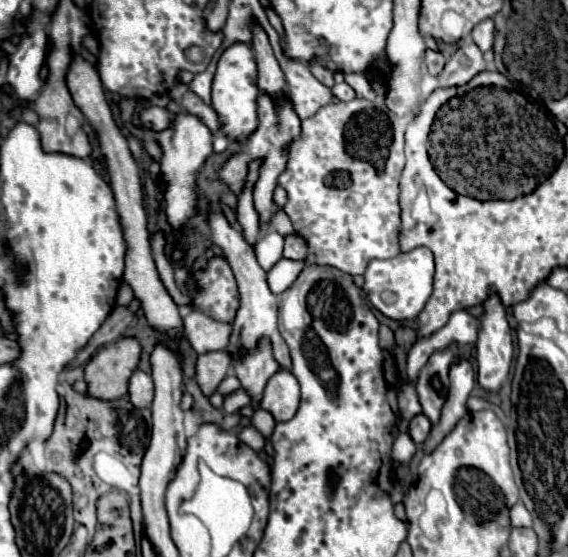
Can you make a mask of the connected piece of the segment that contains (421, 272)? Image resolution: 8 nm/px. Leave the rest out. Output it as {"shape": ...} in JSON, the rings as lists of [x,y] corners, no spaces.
{"shape":[[[415,248],[411,252],[403,252],[389,260],[371,260],[365,272],[363,292],[369,302],[393,320],[409,320],[417,316],[417,312],[425,306],[427,298],[433,290],[433,254],[429,248]]]}

